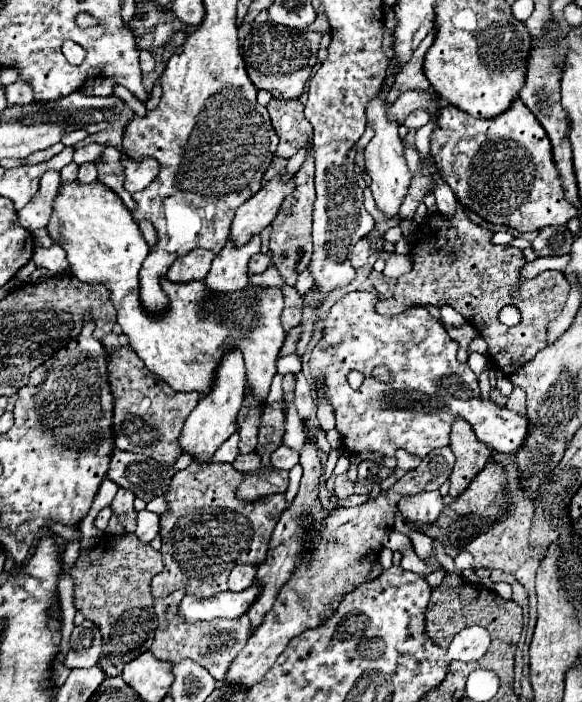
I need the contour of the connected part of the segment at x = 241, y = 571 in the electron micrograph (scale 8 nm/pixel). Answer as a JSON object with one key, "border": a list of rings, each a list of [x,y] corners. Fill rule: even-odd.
{"border":[[[237,565],[229,575],[229,591],[239,593],[255,583],[255,565]]]}

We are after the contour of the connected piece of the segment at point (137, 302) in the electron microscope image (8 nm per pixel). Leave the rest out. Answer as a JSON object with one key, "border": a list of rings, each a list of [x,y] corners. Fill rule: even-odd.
{"border":[[[77,181],[63,185],[61,193],[55,197],[53,215],[47,223],[47,231],[65,249],[71,273],[79,281],[99,283],[109,291],[109,297],[117,307],[117,323],[121,325],[123,333],[129,337],[129,345],[143,359],[149,371],[153,371],[163,381],[167,381],[175,391],[199,391],[203,395],[209,389],[209,383],[213,381],[213,371],[225,347],[239,347],[245,357],[247,383],[249,387],[253,387],[255,395],[265,401],[271,379],[275,375],[275,359],[285,339],[285,331],[281,327],[281,311],[283,311],[281,289],[247,287],[245,293],[241,295],[205,295],[205,285],[201,281],[171,283],[161,277],[161,289],[169,297],[169,307],[161,313],[149,313],[141,305],[141,297],[139,297],[139,267],[149,255],[149,245],[145,243],[139,225],[135,223],[123,201],[99,181],[91,185],[79,185]],[[197,303],[205,303],[205,311],[209,311],[209,319],[205,321],[197,319]]]}

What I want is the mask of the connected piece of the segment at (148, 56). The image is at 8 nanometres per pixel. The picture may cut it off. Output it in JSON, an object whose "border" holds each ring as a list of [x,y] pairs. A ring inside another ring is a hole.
{"border":[[[143,49],[141,55],[139,55],[139,63],[141,63],[143,75],[149,75],[155,69],[155,57],[153,57],[153,53],[147,51],[147,49]]]}

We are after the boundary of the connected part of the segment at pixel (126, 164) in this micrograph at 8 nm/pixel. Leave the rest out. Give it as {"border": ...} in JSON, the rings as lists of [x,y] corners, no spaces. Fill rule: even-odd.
{"border":[[[125,151],[121,153],[121,165],[123,165],[123,175],[125,175],[125,189],[129,193],[141,191],[145,185],[149,185],[157,173],[159,173],[159,163],[153,157],[143,157],[141,161],[131,159]]]}

